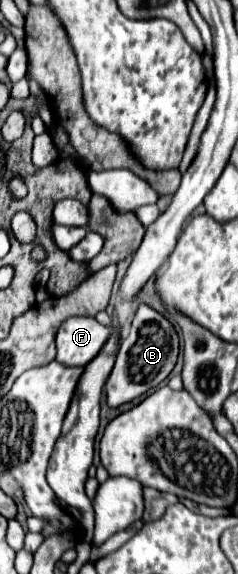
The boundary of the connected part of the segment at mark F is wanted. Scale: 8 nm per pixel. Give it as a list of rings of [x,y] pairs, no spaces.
[[[70,317],[60,325],[56,333],[56,349],[58,349],[56,361],[68,367],[76,367],[76,365],[84,367],[98,355],[98,351],[104,347],[108,337],[110,337],[110,327],[100,325],[94,317]]]

